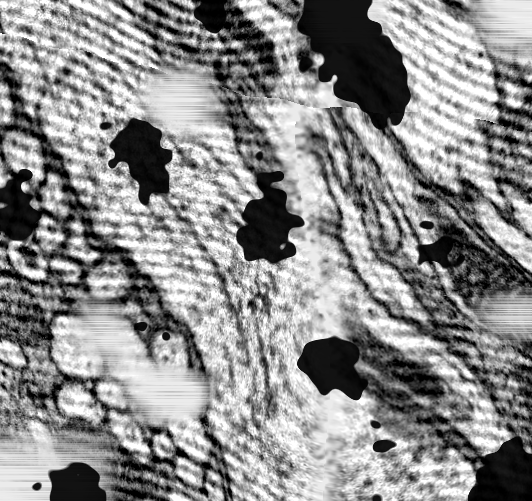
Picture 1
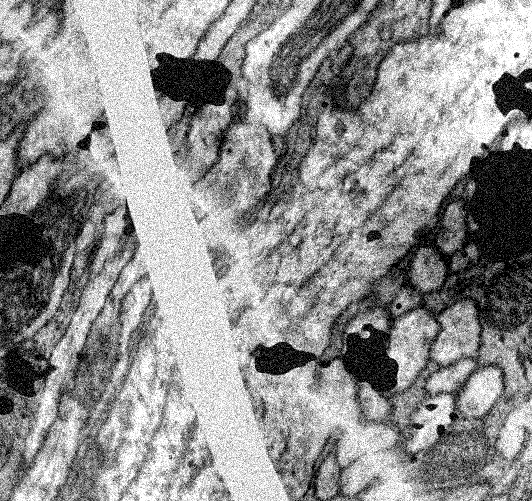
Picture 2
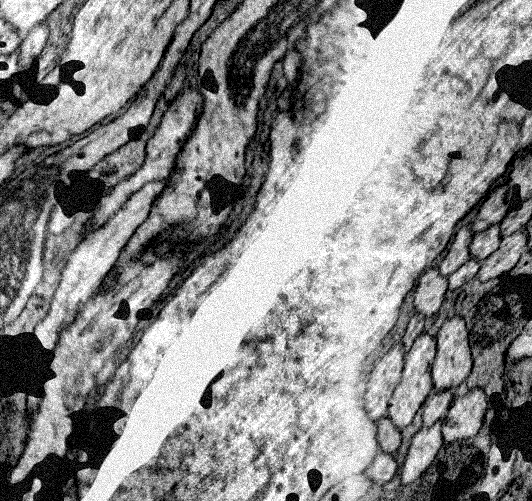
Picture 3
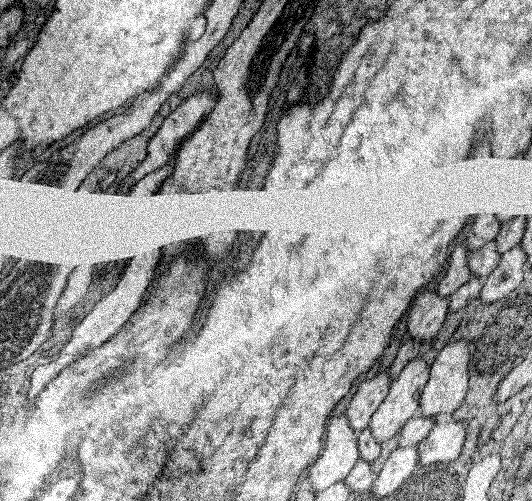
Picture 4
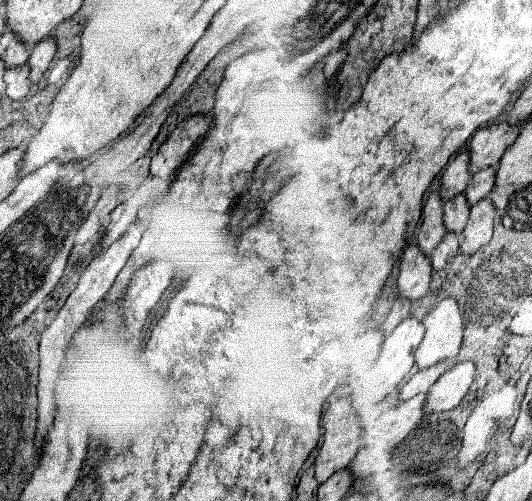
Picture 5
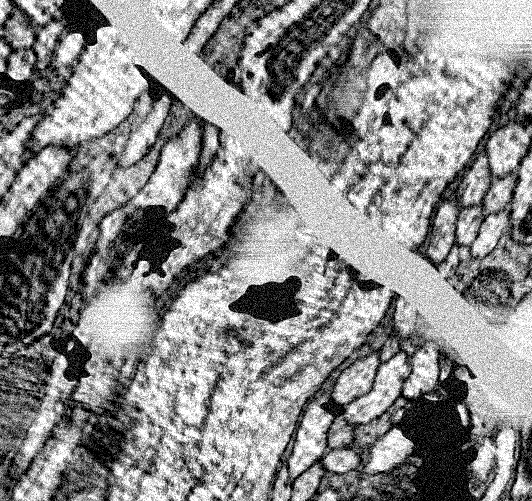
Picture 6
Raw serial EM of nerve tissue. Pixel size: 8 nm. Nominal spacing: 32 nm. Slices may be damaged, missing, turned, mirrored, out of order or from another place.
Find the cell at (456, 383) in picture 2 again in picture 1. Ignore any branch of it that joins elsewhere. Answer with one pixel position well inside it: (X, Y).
(105, 390)

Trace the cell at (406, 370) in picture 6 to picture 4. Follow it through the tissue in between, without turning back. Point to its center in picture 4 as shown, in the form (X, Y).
(402, 405)

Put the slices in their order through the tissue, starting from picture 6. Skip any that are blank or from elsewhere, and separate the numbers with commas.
6, 2, 5, 3, 4, 1

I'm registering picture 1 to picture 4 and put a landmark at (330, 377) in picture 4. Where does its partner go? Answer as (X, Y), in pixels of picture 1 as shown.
(214, 324)

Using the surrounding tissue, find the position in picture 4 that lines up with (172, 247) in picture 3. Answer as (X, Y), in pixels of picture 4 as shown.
(187, 278)

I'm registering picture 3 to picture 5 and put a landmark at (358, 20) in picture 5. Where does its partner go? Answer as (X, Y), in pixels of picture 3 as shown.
(315, 25)

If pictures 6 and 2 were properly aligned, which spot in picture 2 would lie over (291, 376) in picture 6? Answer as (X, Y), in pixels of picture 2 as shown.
(296, 327)

